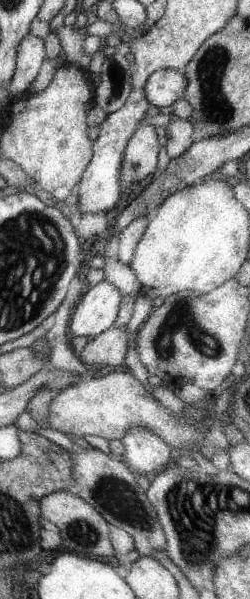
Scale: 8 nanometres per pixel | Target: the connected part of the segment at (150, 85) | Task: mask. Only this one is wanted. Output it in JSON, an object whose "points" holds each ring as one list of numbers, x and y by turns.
{"points":[[156,70,148,79,144,89,146,101,153,107,167,111,174,102,184,98,187,79,180,70]]}

